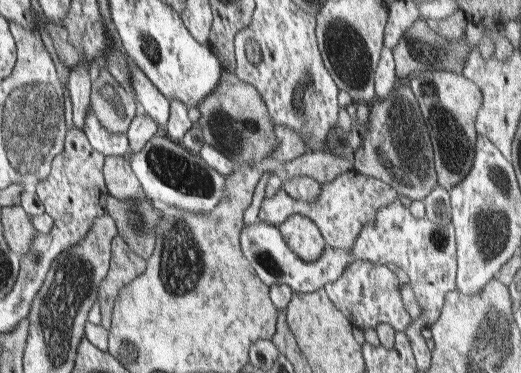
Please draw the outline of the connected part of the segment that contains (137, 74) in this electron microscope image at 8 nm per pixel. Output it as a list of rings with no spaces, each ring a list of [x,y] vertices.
[[[130,63],[131,72],[133,73],[131,79],[131,86],[133,87],[134,99],[138,100],[142,105],[142,111],[147,113],[160,127],[161,133],[166,131],[164,127],[168,125],[168,118],[170,117],[170,100],[164,97],[158,88],[144,75],[144,72],[138,68],[134,63]]]

